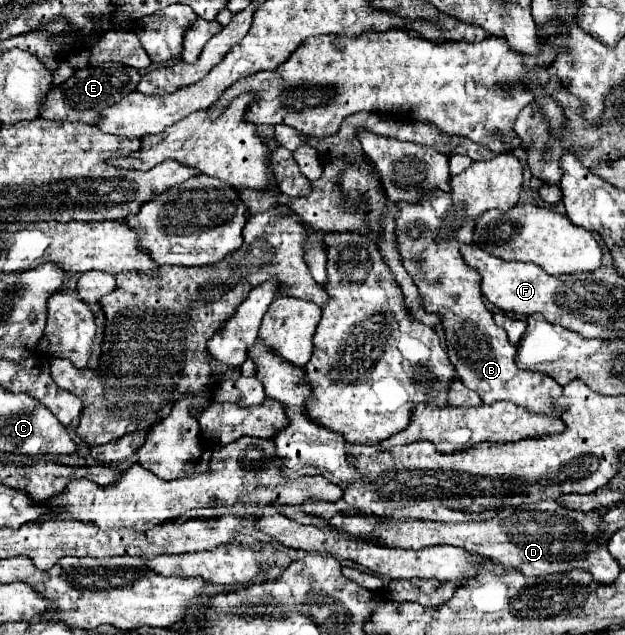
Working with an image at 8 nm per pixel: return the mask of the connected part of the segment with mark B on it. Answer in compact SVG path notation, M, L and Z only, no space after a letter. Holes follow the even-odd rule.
M500 154L488 162L474 162L474 166L466 172L452 176L452 190L448 194L432 192L434 196L430 196L428 192L414 204L398 202L400 216L396 218L396 242L398 252L402 254L402 266L418 286L424 309L438 314L442 320L448 342L448 358L464 386L478 392L484 404L510 400L526 406L528 410L538 406L540 412L548 412L552 398L562 394L562 386L542 372L520 370L516 366L516 346L510 344L506 332L494 324L492 312L484 306L480 294L478 272L470 270L462 262L460 254L460 244L472 242L472 230L478 214L484 214L490 208L502 208L502 212L506 212L519 201L523 171L523 165L514 158L514 154ZM440 196L446 200L446 206L436 210L434 198Z

